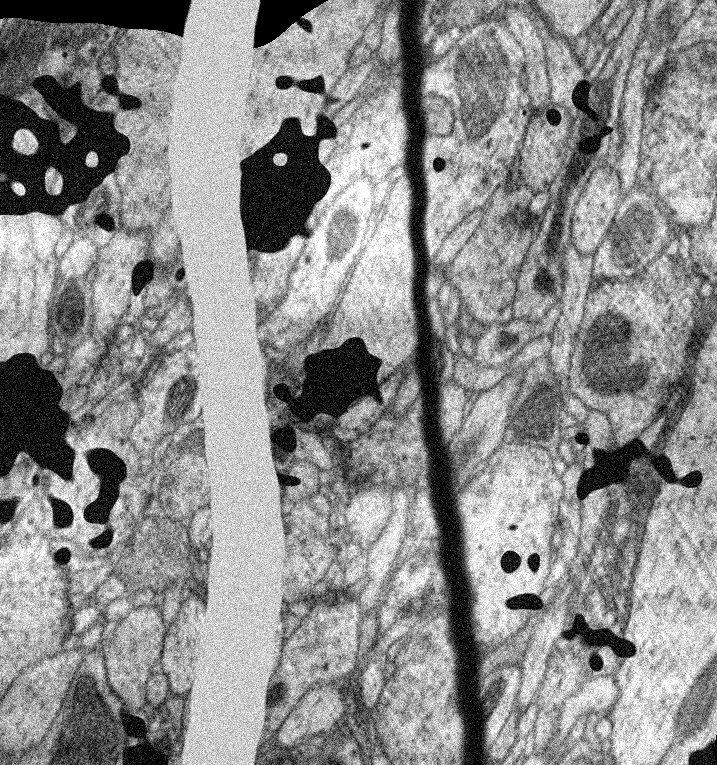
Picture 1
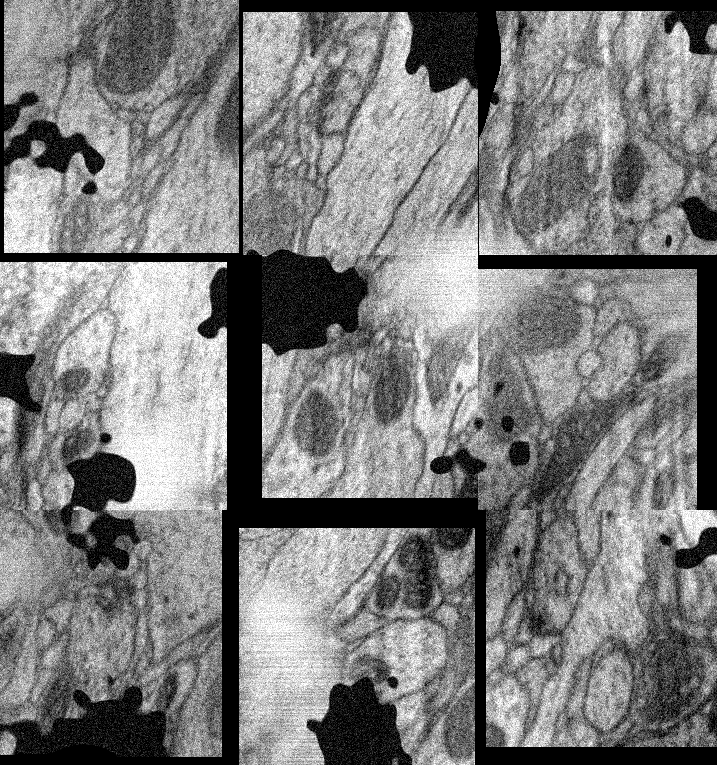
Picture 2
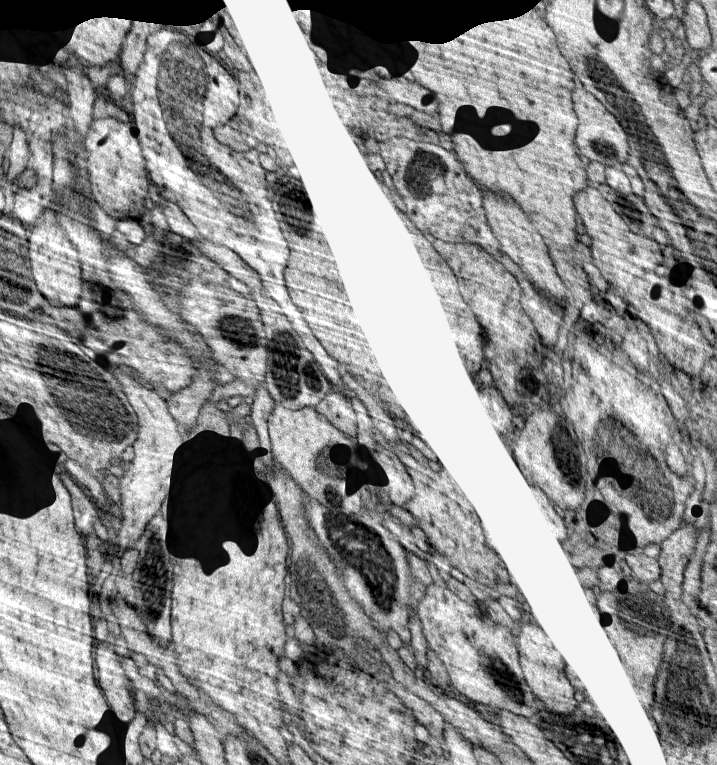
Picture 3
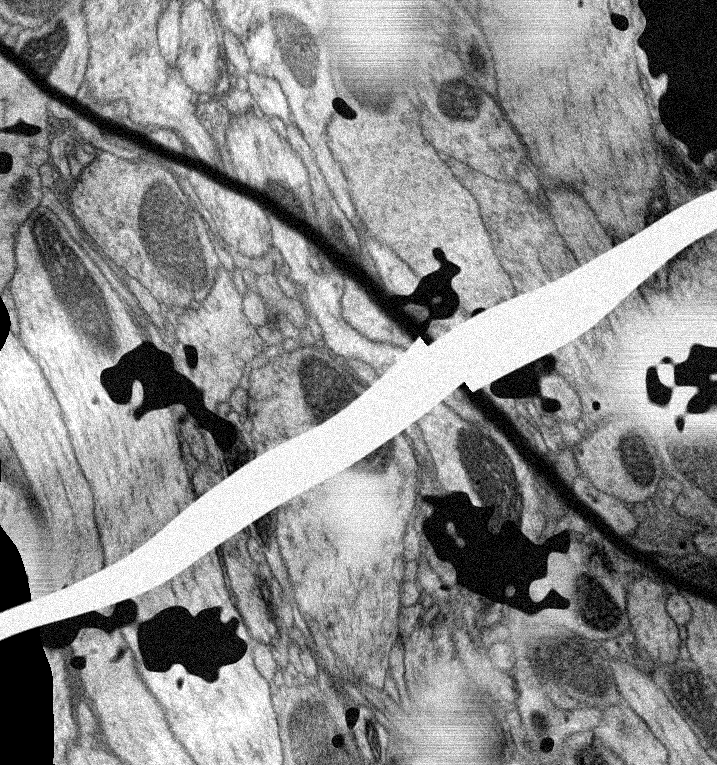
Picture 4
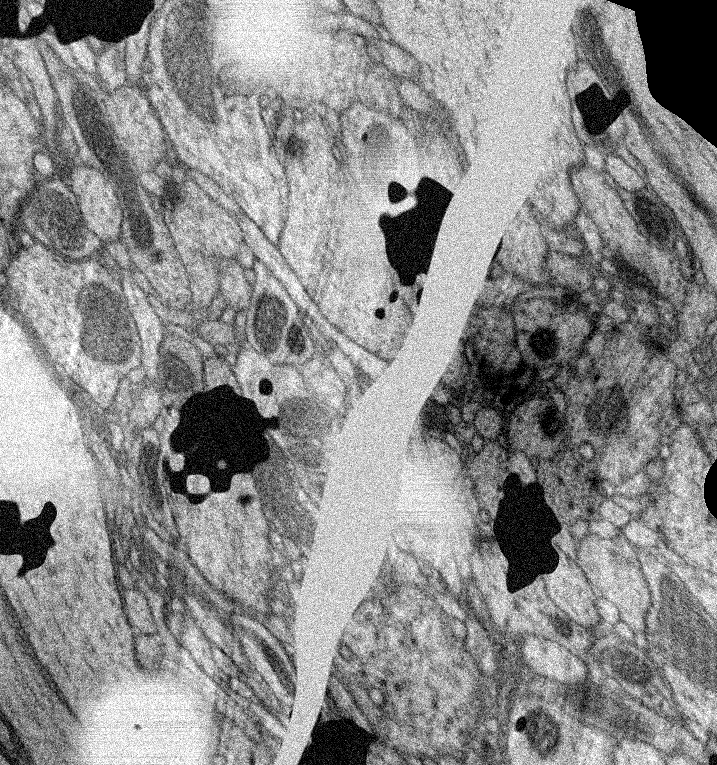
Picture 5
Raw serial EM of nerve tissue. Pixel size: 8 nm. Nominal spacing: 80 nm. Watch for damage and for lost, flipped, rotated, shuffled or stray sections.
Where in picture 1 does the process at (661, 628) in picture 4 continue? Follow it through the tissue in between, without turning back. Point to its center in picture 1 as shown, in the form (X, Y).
(185, 647)

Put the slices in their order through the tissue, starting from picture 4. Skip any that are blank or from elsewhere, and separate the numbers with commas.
4, 2, 3, 5, 1

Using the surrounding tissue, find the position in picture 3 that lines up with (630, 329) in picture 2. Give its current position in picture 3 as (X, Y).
(526, 638)

